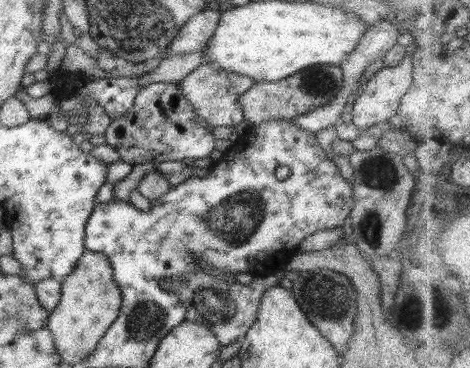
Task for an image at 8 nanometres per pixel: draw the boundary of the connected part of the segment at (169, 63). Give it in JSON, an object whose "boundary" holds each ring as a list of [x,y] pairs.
{"boundary":[[[201,51],[166,56],[158,62],[156,68],[138,78],[138,85],[143,88],[151,83],[178,84],[202,64],[203,60]]]}

